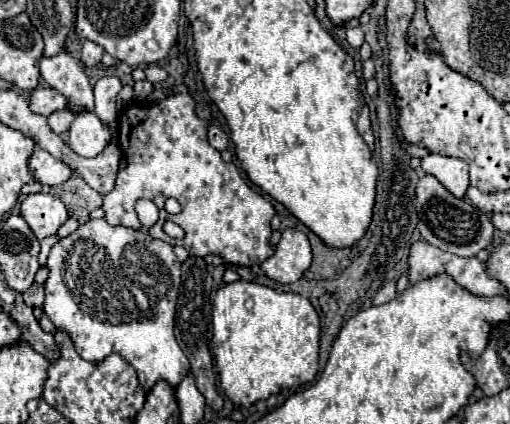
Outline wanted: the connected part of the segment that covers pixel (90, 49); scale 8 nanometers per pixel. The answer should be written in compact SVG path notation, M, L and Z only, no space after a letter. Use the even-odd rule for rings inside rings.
M86 40L84 46L82 46L82 52L80 52L80 60L82 60L84 66L92 68L92 66L98 66L98 64L100 64L102 54L104 54L104 48L100 48L98 44Z

